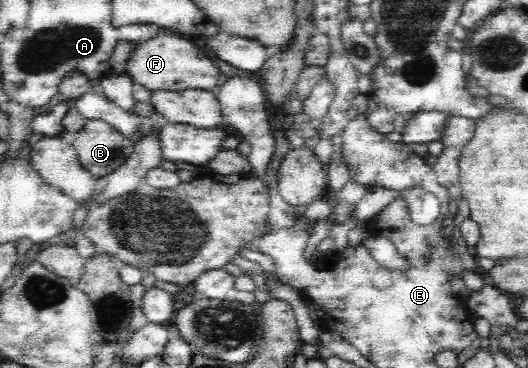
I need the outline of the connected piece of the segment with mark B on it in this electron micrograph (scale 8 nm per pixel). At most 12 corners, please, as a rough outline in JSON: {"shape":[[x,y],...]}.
{"shape":[[87,121],[69,139],[79,165],[96,181],[134,151],[102,121]]}

